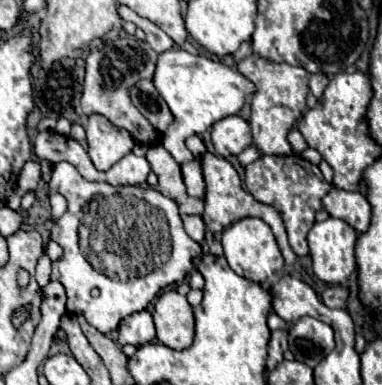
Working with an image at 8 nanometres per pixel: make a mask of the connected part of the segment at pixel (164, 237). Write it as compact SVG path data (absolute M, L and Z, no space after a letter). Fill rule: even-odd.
M60 162L54 166L52 180L48 186L50 186L50 192L60 192L68 200L68 210L64 212L64 216L52 224L52 240L64 248L64 256L52 262L52 280L58 280L66 288L66 294L68 294L66 310L86 316L86 320L102 334L116 330L120 326L120 320L124 320L124 316L146 310L146 306L164 288L182 284L188 270L194 268L194 258L200 256L202 252L200 244L196 244L184 230L178 204L154 188L144 190L144 186L118 186L118 192L116 192L116 186L112 188L106 182L84 180L78 174L78 170L68 162ZM92 288L100 290L100 298L92 298L90 294Z

